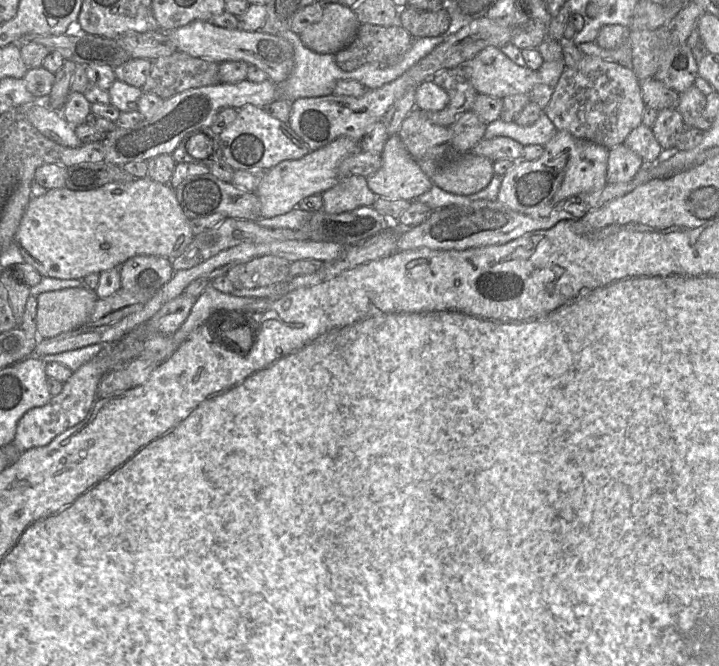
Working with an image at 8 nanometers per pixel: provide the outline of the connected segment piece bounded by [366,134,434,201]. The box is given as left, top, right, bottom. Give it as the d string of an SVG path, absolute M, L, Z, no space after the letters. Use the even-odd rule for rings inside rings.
M397 134L388 137L381 157L381 167L366 177L378 197L414 201L434 185Z

